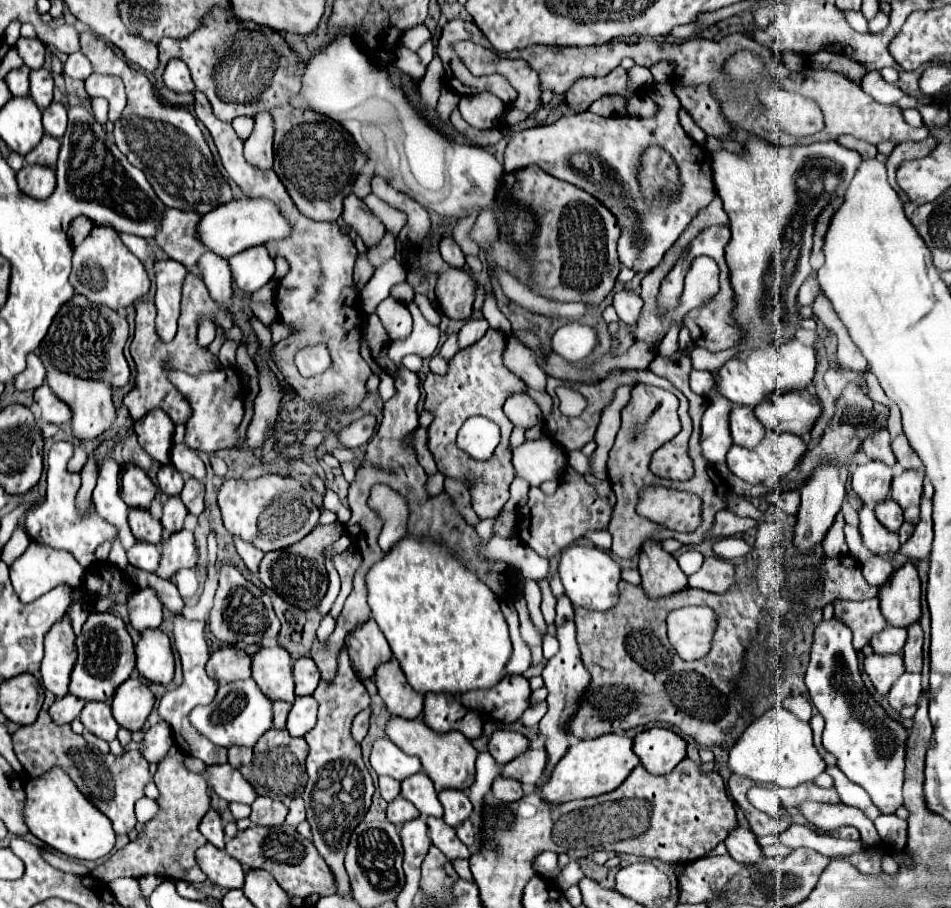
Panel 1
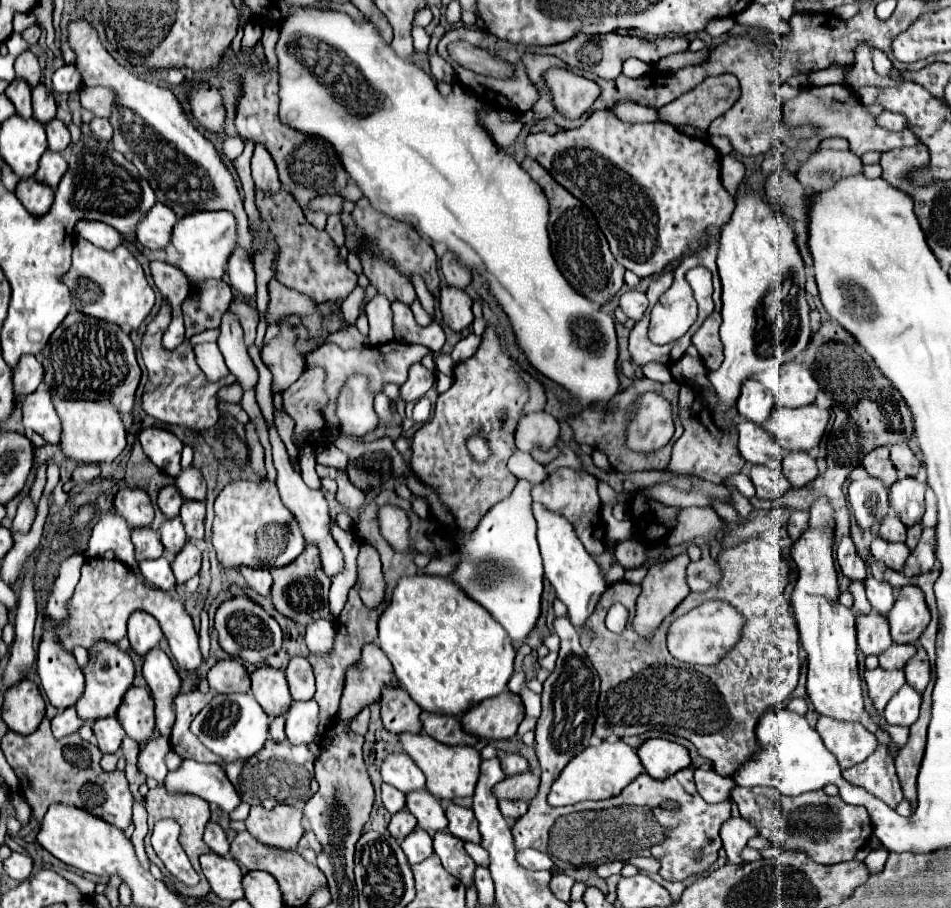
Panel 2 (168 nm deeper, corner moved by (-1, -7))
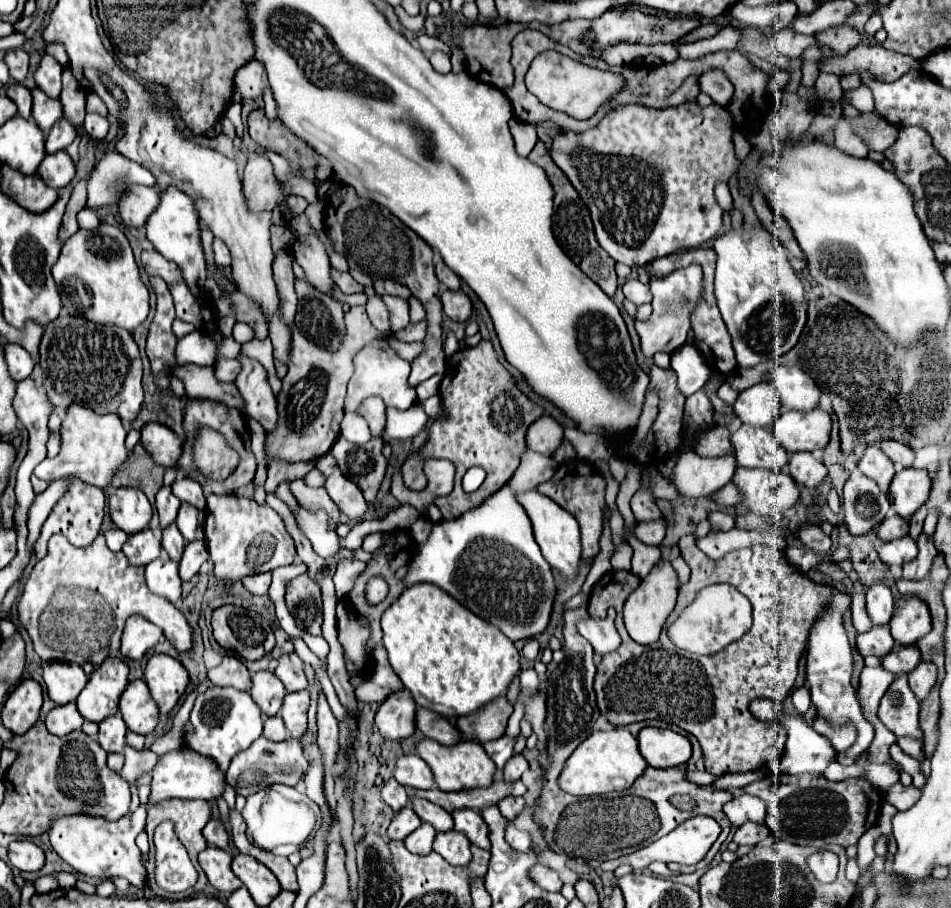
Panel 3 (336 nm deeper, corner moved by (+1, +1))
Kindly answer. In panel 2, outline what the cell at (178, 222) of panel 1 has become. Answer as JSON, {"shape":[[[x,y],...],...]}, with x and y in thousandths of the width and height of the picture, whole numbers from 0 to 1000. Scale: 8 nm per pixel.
{"shape":[[[165,222],[152,242],[148,242],[148,249],[144,249],[144,264],[157,275],[174,275],[180,269],[186,244],[188,240],[180,233],[180,229],[174,229],[174,225]]]}

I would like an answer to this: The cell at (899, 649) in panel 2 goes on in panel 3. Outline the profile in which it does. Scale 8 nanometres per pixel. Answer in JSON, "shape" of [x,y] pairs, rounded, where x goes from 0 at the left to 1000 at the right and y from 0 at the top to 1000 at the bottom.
{"shape":[[[941,709],[941,714],[928,725],[928,736],[941,744],[950,744],[958,740],[966,731],[966,727],[968,727],[968,718],[964,711]]]}

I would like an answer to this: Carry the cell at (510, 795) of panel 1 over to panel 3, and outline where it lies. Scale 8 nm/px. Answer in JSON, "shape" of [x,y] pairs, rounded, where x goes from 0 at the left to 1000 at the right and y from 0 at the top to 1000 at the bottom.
{"shape":[[[533,879],[533,881],[527,881],[527,883],[523,885],[525,894],[527,894],[533,903],[539,903],[539,901],[550,892],[550,888],[552,888],[552,881],[550,881],[550,879]]]}

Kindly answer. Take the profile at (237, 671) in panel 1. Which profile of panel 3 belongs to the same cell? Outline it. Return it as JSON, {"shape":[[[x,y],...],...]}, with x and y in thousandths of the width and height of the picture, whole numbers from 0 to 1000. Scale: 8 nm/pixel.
{"shape":[[[237,722],[228,736],[220,738],[220,749],[226,756],[243,756],[258,762],[264,758],[264,740],[249,722]]]}

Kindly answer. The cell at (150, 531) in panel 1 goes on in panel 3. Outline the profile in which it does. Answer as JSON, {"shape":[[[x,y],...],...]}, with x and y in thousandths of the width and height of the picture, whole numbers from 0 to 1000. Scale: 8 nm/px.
{"shape":[[[152,581],[136,590],[136,595],[129,601],[129,610],[134,612],[138,623],[155,623],[159,617],[167,615],[169,597],[161,590],[157,581]]]}

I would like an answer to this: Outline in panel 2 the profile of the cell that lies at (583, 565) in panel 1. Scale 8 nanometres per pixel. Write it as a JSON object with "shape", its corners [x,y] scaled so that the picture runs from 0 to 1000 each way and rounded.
{"shape":[[[560,553],[558,562],[560,562],[560,568],[565,573],[565,597],[569,601],[573,637],[581,643],[586,656],[594,663],[594,667],[598,672],[598,683],[609,696],[612,713],[617,714],[624,697],[615,691],[615,683],[619,681],[619,676],[624,676],[628,663],[632,661],[632,656],[640,648],[636,632],[632,630],[628,619],[615,608],[613,599],[609,597],[607,588],[603,586],[603,579],[592,568],[575,564],[565,553]]]}

